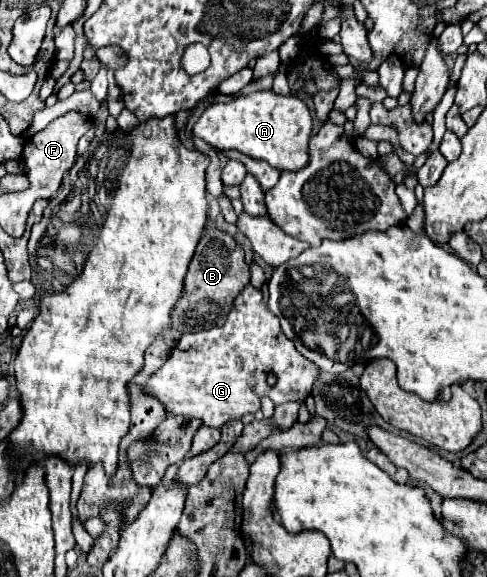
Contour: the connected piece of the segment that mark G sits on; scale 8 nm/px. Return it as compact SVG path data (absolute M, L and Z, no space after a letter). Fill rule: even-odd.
M246 286L224 326L184 334L166 364L148 380L146 390L158 396L168 412L200 418L206 426L220 428L246 412L258 412L262 396L268 396L274 404L306 400L316 374L318 368L282 334L278 318L262 302L262 292ZM268 374L276 376L274 386L266 384Z

